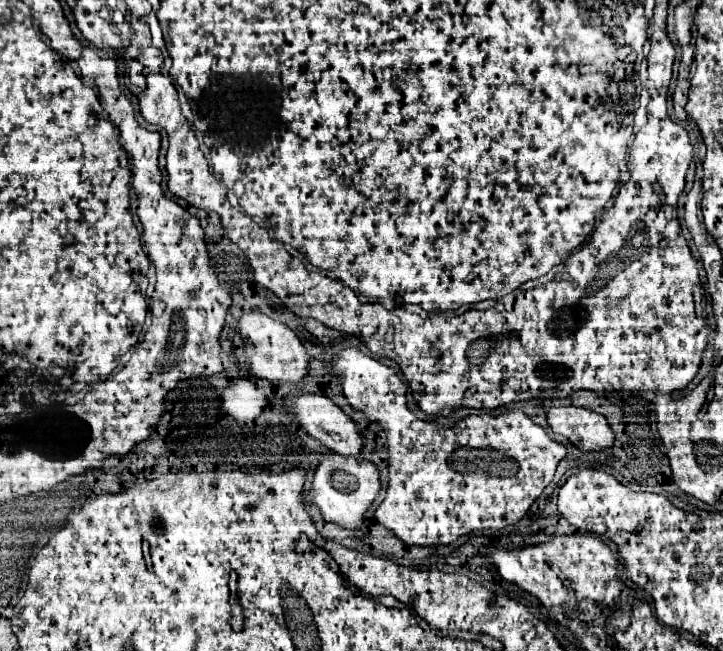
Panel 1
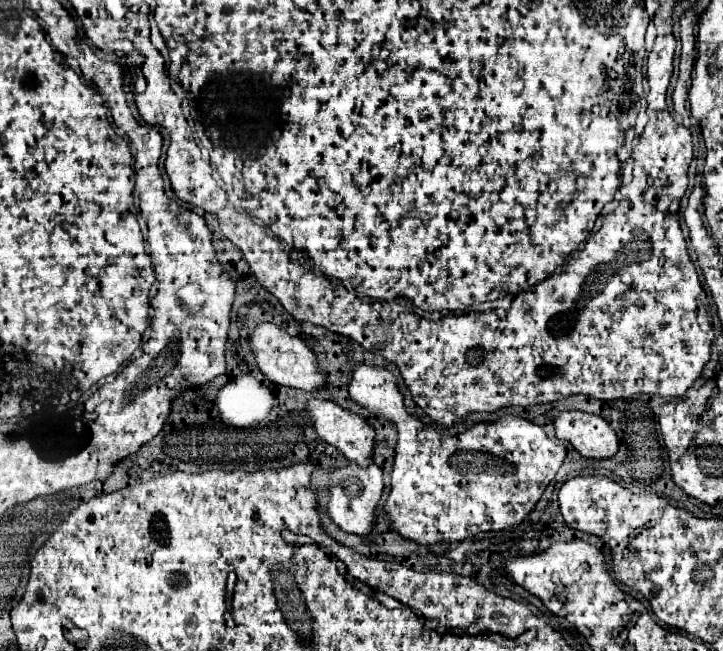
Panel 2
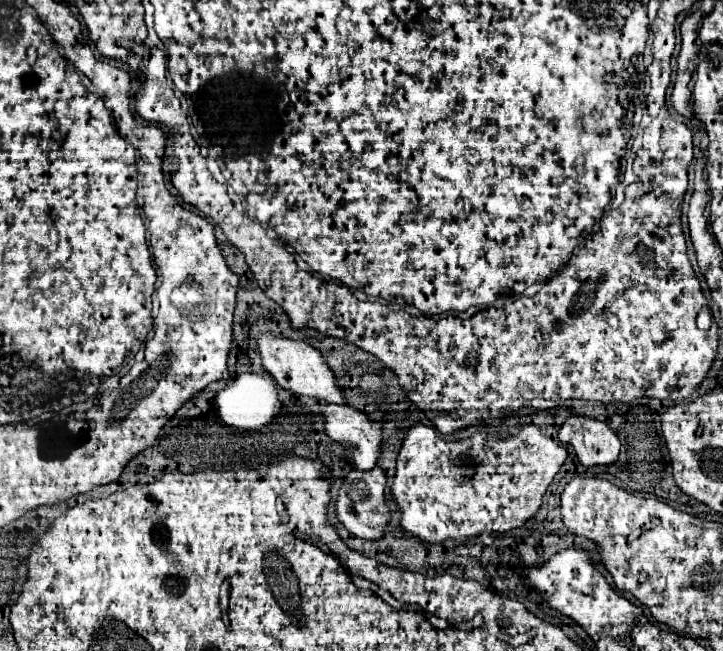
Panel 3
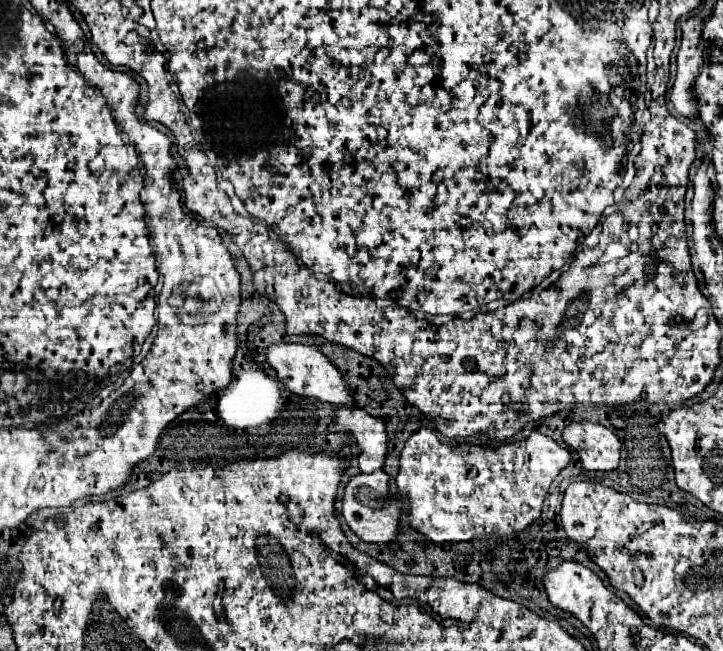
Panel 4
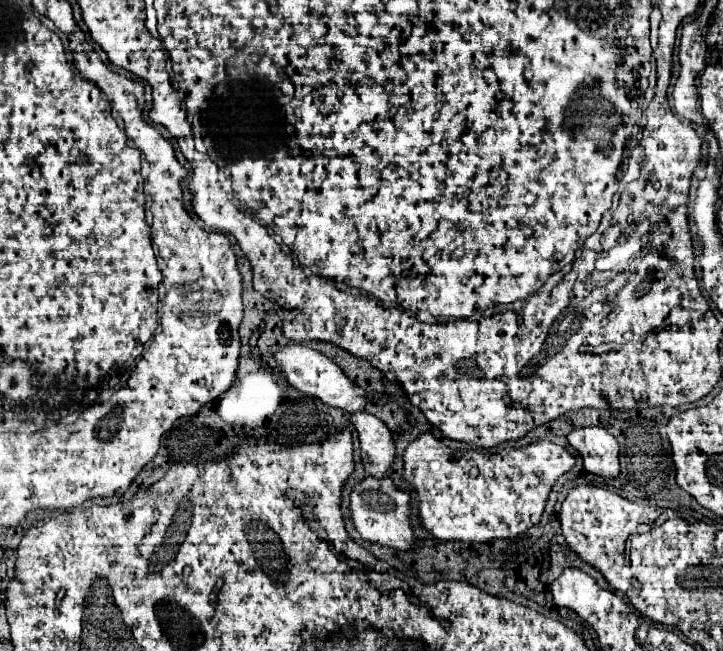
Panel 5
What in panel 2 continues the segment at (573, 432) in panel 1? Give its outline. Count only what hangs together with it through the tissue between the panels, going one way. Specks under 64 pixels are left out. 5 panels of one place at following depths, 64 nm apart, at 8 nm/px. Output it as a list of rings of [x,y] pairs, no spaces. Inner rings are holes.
[[[566,410],[554,418],[556,438],[568,440],[584,458],[610,458],[618,450],[616,432],[602,416]]]

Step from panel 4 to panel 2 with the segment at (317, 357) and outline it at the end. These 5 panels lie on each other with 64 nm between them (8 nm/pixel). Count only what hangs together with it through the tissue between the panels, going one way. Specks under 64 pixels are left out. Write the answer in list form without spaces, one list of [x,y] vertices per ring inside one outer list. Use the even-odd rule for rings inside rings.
[[[272,322],[256,324],[256,328],[250,336],[250,352],[256,358],[258,370],[274,384],[302,388],[302,390],[314,390],[314,388],[324,386],[324,382],[326,382],[326,376],[316,366],[314,352],[298,336],[290,336],[284,328],[276,326]]]

